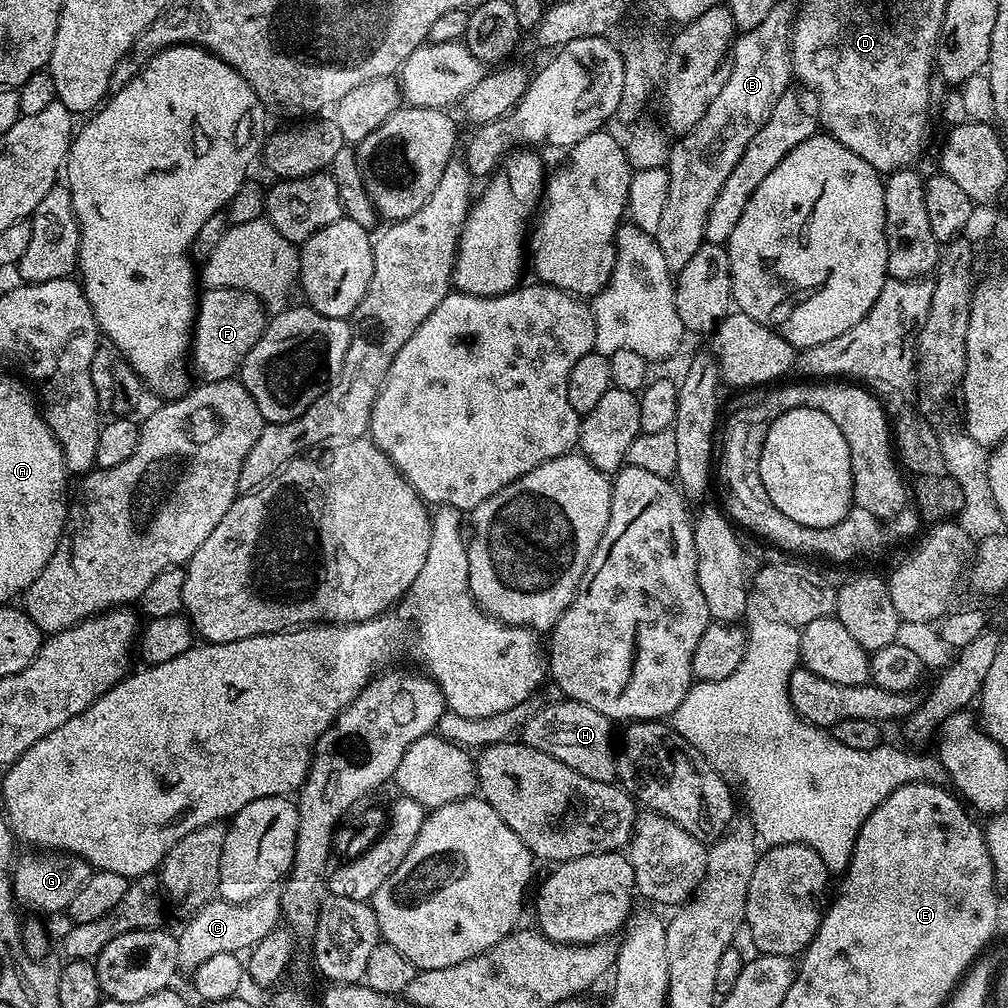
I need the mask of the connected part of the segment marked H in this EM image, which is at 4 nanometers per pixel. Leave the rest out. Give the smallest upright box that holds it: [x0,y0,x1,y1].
[522,698,617,783]

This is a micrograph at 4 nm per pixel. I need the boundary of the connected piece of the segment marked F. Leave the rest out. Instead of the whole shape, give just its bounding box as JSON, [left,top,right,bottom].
[190,288,266,380]

